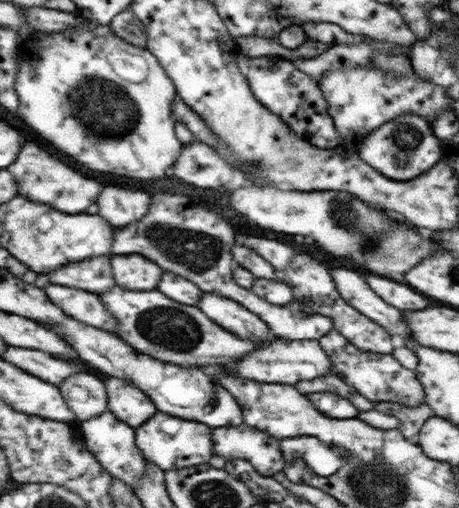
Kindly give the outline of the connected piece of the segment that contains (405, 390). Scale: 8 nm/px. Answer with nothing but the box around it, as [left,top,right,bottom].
[319,330,426,407]

